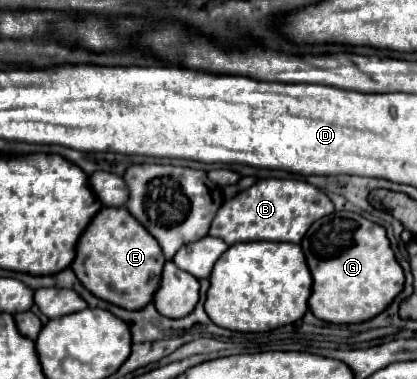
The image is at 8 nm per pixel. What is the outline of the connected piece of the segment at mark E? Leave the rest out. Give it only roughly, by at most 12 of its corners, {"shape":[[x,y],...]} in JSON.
{"shape":[[104,206],[70,266],[98,298],[152,302],[164,262],[124,206]]}

